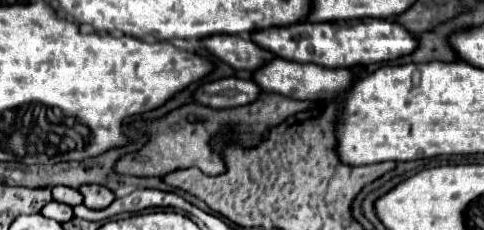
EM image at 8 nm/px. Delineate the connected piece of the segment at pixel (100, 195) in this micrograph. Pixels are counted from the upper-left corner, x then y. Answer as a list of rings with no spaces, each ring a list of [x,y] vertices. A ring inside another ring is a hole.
[[[81,185],[79,193],[89,209],[105,209],[115,199],[115,195],[103,185]]]

